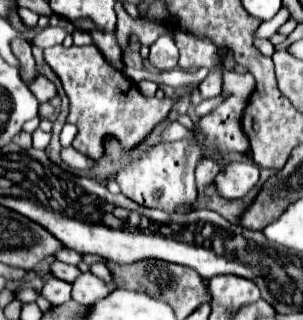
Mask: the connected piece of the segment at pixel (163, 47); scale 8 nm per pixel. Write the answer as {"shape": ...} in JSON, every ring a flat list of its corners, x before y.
{"shape":[[163,33,153,45,151,45,151,55,149,55,149,63,153,67,157,67,159,71,169,71,177,67,177,59,179,59,179,51,177,45,171,37,171,33]]}

